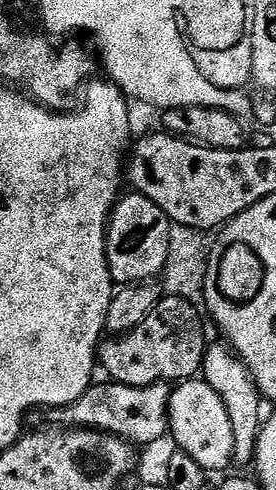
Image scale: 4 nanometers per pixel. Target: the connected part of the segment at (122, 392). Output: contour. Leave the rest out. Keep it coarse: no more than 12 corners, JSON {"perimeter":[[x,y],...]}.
{"perimeter":[[94,382],[50,424],[134,445],[169,435],[168,383]]}

